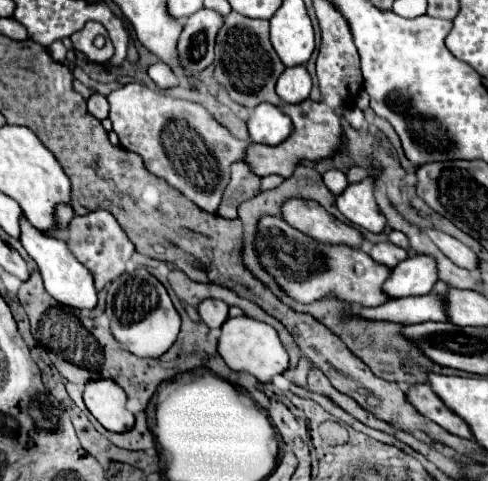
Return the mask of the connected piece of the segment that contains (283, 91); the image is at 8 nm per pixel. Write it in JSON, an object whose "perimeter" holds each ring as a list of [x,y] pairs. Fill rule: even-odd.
{"perimeter":[[[305,66],[287,68],[277,80],[277,94],[283,102],[299,104],[311,92],[311,76]]]}

